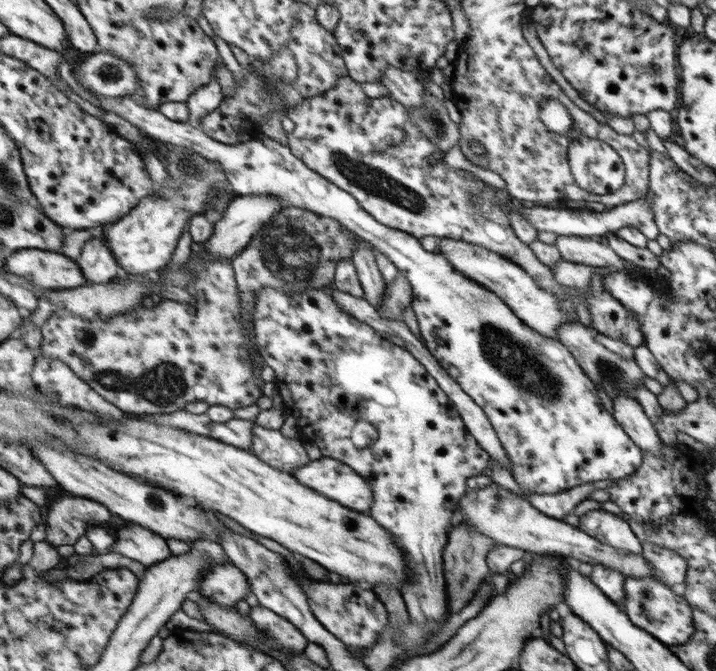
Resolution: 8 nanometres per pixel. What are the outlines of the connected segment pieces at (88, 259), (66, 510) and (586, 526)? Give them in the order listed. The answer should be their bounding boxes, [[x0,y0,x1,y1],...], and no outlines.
[[79,236,124,285],[45,496,114,548],[579,510,640,554]]

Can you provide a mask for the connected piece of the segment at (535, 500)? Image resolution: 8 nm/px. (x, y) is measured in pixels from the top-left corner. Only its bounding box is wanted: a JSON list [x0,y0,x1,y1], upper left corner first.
[526,482,596,520]

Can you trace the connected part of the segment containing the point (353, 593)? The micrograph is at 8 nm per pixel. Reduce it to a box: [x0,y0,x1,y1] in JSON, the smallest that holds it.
[300,582,387,649]

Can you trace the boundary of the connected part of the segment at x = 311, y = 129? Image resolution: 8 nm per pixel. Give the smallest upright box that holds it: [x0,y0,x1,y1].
[288,76,579,323]

